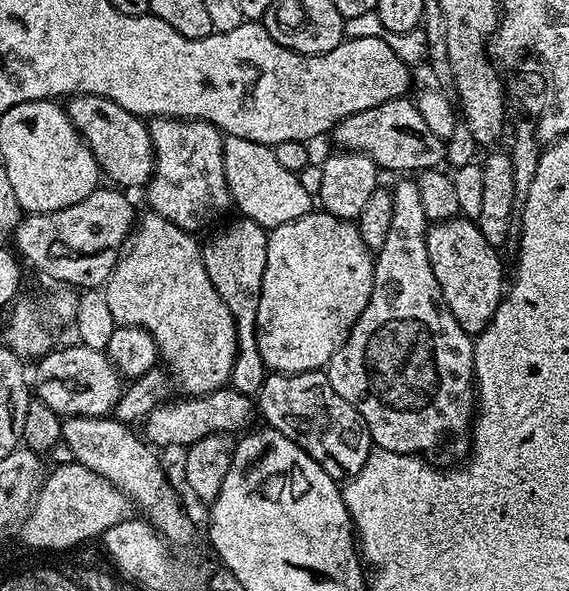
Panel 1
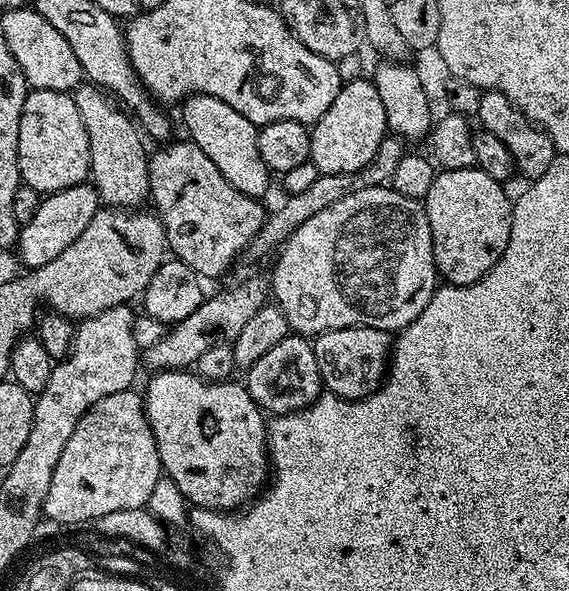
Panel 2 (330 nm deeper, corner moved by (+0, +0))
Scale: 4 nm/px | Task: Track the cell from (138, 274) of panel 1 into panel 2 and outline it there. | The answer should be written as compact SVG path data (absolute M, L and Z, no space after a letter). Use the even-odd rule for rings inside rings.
M84 82L75 89L74 95L76 97L76 105L78 110L82 114L82 126L86 126L86 134L88 135L88 141L90 142L90 166L88 171L90 173L90 183L93 188L96 189L96 193L99 194L101 201L108 206L119 206L129 210L136 210L141 207L140 204L143 200L147 201L149 199L148 195L148 158L150 155L149 149L144 149L144 144L146 145L145 137L142 135L139 128L136 126L136 121L128 115L127 111L109 93L105 92L104 89L96 87L95 84L91 82Z

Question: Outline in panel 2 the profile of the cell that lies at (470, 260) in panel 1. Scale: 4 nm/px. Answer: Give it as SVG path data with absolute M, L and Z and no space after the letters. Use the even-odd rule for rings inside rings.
M480 167L437 171L430 190L422 201L424 213L430 222L432 249L437 273L450 284L473 284L495 266L498 258L506 250L506 242L510 242L510 226L512 225L513 201L504 193L505 185L501 181L490 178Z

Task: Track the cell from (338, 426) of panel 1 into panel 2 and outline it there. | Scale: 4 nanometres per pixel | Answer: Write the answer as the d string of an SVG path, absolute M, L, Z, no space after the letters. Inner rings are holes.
M290 334L271 350L266 350L254 366L246 369L246 387L250 398L265 413L273 417L301 412L322 395L318 358L314 358L312 340L299 334ZM272 412L272 413L271 413Z

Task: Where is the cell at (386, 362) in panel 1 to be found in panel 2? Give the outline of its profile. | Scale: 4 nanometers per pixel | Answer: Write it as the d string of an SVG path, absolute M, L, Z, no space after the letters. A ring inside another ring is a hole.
M339 328L319 333L312 340L312 349L314 358L318 358L321 385L333 396L361 400L383 385L393 347L393 337L377 328Z

